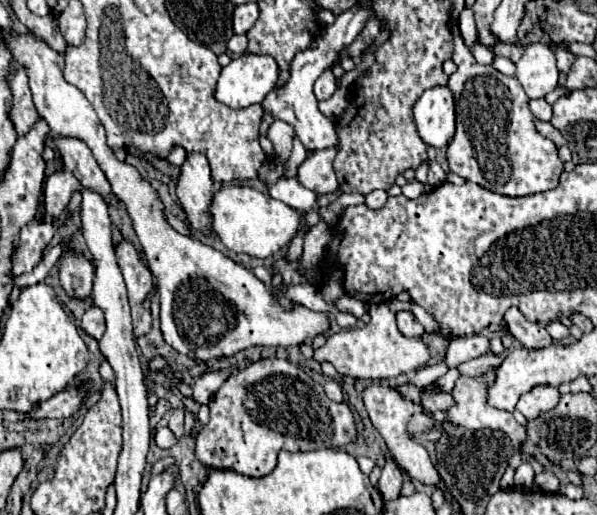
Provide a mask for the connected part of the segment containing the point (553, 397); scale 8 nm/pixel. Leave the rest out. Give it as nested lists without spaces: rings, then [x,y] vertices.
[[[537,385],[533,387],[529,393],[521,395],[517,409],[527,417],[527,419],[535,419],[537,415],[551,411],[557,403],[559,403],[559,391],[553,385]]]

